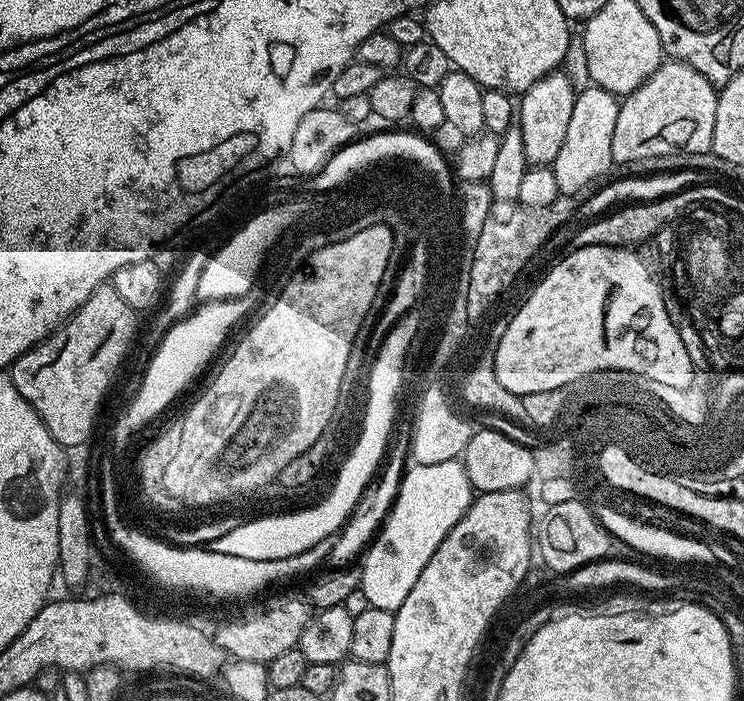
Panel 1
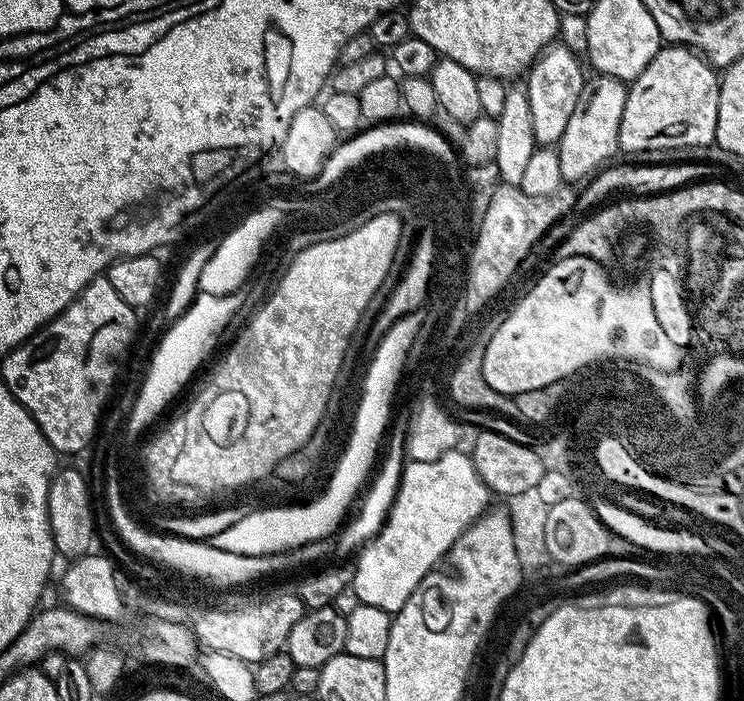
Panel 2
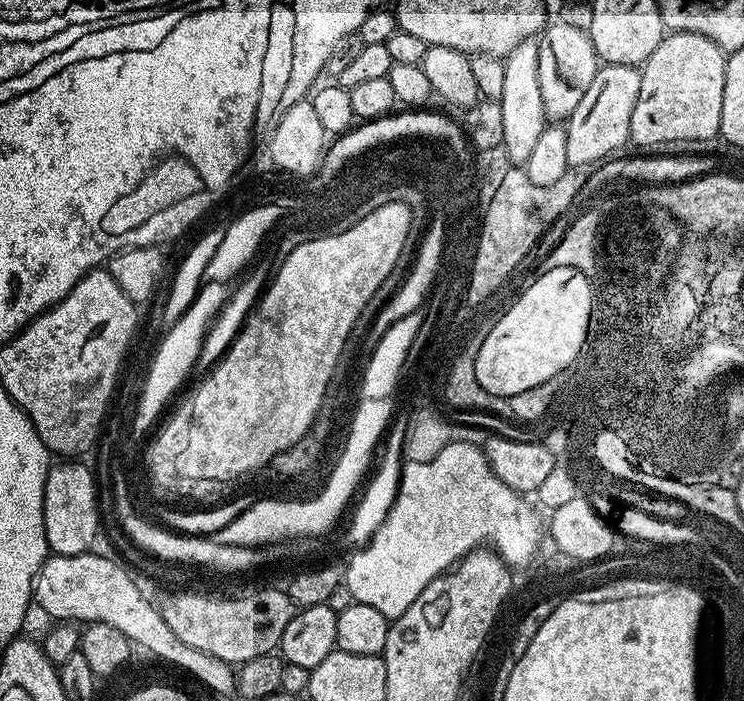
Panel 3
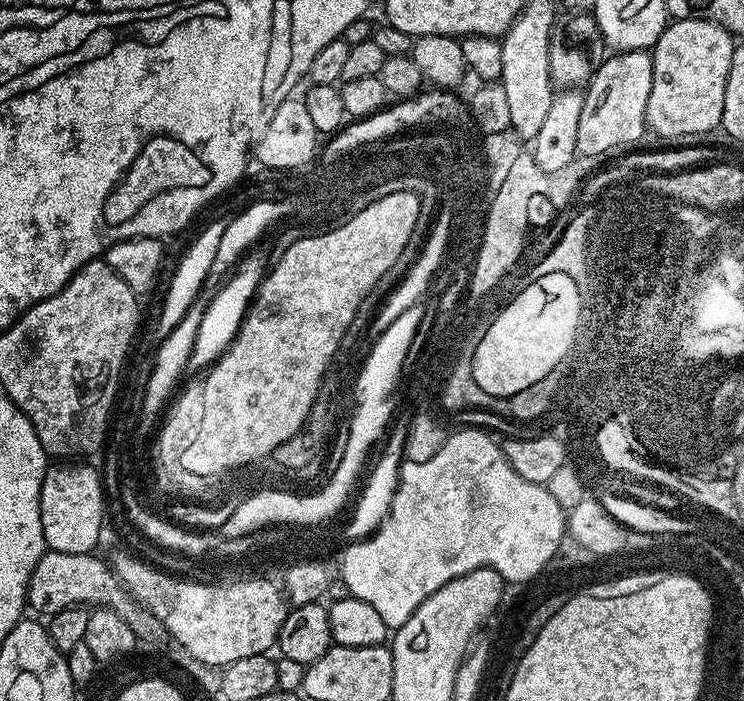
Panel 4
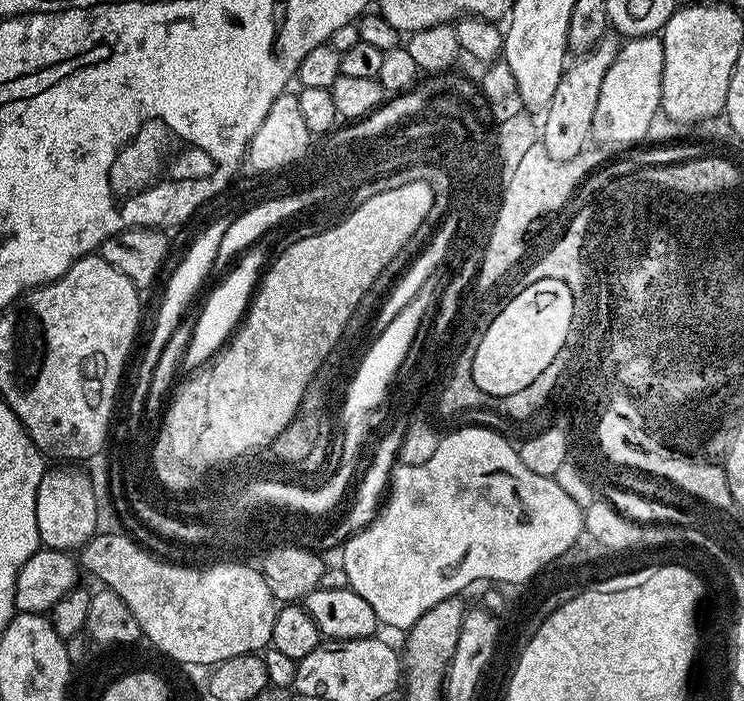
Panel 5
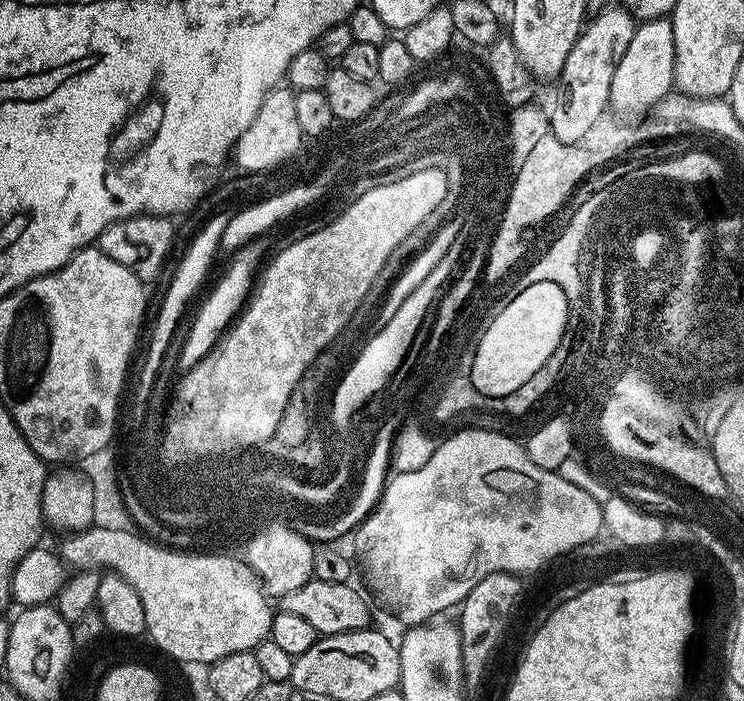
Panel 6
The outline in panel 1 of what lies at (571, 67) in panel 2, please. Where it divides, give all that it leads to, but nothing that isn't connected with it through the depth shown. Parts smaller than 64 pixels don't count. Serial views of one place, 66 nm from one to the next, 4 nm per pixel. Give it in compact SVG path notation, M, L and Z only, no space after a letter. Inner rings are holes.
M557 70L548 76L543 76L519 97L518 127L522 134L522 147L526 149L529 165L550 166L554 158L558 158L558 150L562 150L562 142L566 138L570 113L574 111L578 91L577 85L572 85L571 78L563 76L562 73L563 71Z

